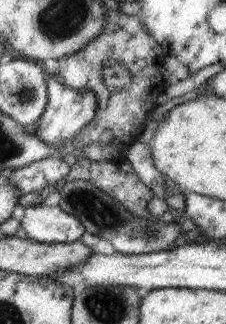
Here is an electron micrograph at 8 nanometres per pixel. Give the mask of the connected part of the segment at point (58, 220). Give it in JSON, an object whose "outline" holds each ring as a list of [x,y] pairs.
{"outline":[[[44,203],[25,207],[20,234],[38,243],[75,243],[86,233],[82,222],[60,206],[50,208]]]}

